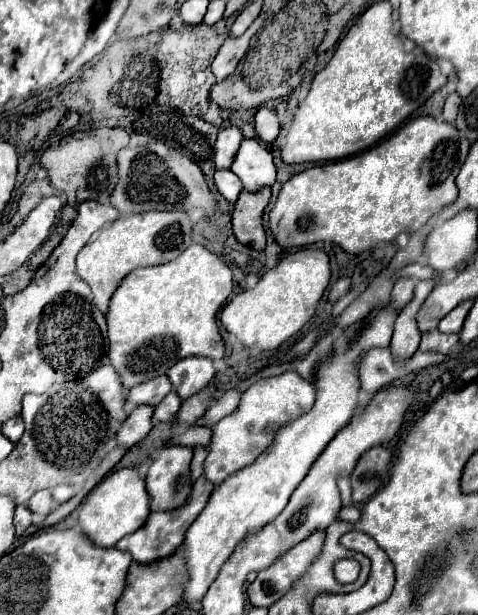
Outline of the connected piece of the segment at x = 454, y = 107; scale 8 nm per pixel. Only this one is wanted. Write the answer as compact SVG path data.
M454 92L454 94L450 94L450 96L446 98L446 104L444 104L444 120L448 120L448 122L454 122L454 120L456 120L460 100L462 100L462 98L458 96L458 92Z

